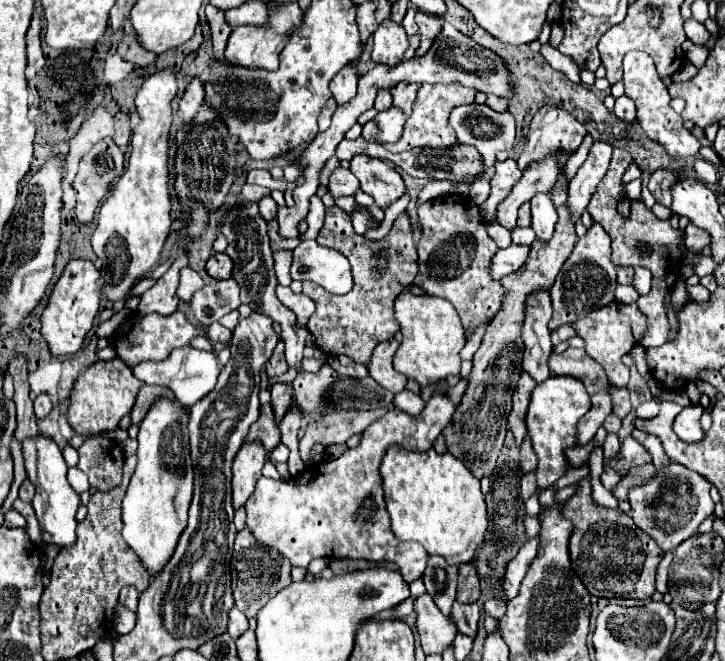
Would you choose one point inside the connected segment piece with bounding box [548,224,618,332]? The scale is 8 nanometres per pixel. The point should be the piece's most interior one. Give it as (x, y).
(587, 281)

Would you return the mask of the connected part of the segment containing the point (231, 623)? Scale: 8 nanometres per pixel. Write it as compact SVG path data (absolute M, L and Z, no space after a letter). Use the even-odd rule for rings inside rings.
M232 608L228 614L228 634L236 638L240 636L240 632L246 632L246 630L248 630L248 618L238 608Z

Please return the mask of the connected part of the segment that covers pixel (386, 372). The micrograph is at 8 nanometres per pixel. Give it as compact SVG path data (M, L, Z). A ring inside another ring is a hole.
M388 340L388 342L380 342L376 348L374 348L374 354L372 354L372 360L368 364L368 372L370 376L380 384L384 386L386 390L390 392L400 392L404 390L406 386L406 376L396 372L394 366L392 366L392 358L394 358L394 352L398 350L398 340Z

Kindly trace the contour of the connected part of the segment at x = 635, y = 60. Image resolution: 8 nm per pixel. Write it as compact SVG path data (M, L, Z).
M628 52L624 56L624 86L626 86L626 96L630 96L636 102L638 124L652 140L664 144L672 158L694 156L700 150L700 142L692 136L690 130L684 128L682 116L670 108L668 88L662 84L652 58L648 58L644 52Z

